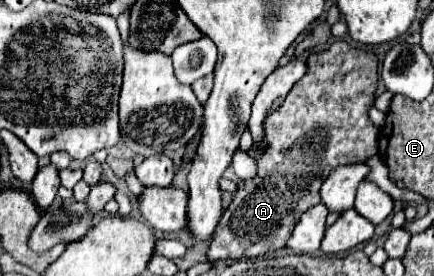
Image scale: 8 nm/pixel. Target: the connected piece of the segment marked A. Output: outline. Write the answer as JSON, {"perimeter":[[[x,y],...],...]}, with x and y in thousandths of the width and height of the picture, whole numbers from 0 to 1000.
{"perimeter":[[[776,145],[758,181],[717,196],[707,210],[703,275],[671,319],[647,391],[611,428],[611,493],[601,507],[601,558],[588,572],[592,638],[578,652],[551,652],[532,739],[514,768],[500,848],[486,870],[477,928],[486,942],[592,942],[611,920],[661,899],[661,862],[689,797],[689,783],[740,732],[740,652],[781,594],[841,587],[873,558],[873,471],[850,435],[850,391],[864,370],[869,326],[869,203]]]}

